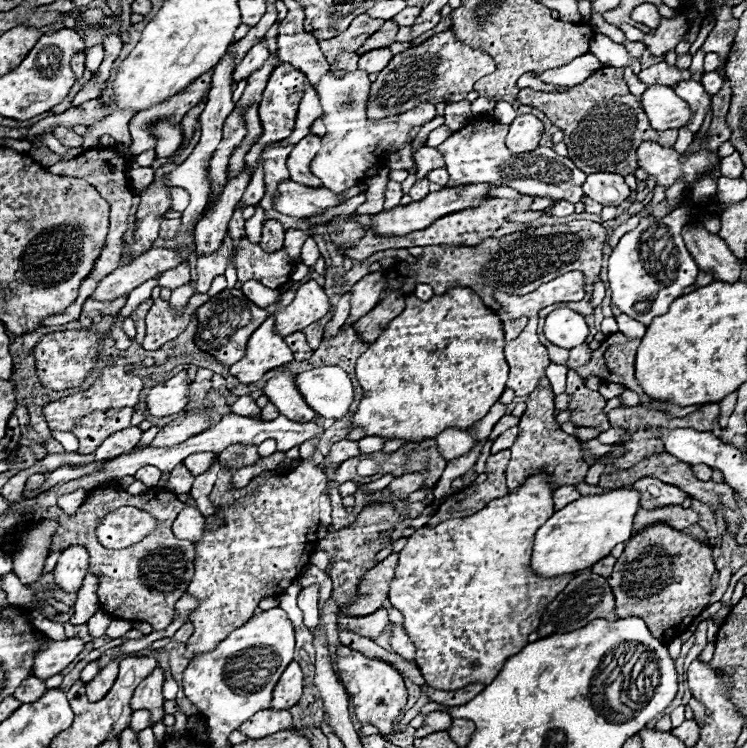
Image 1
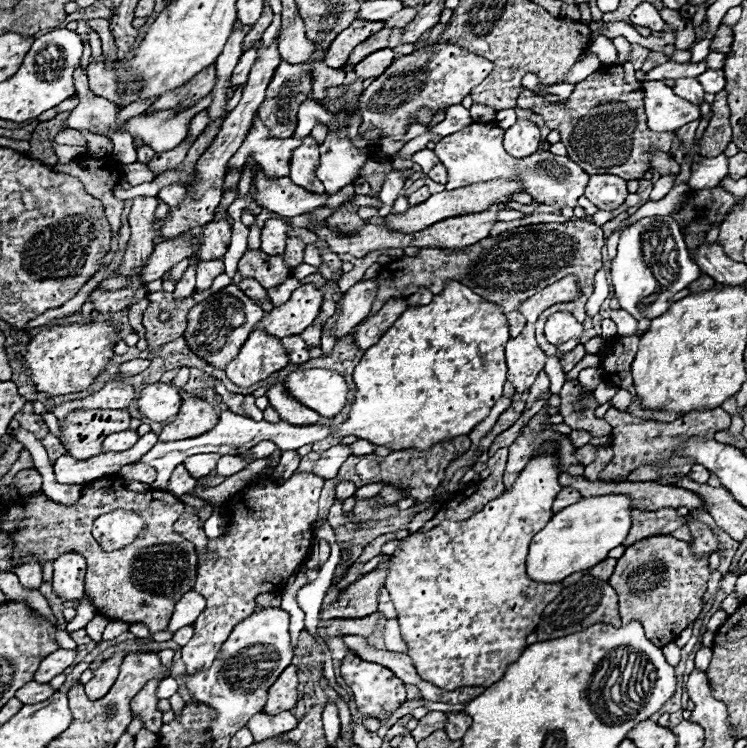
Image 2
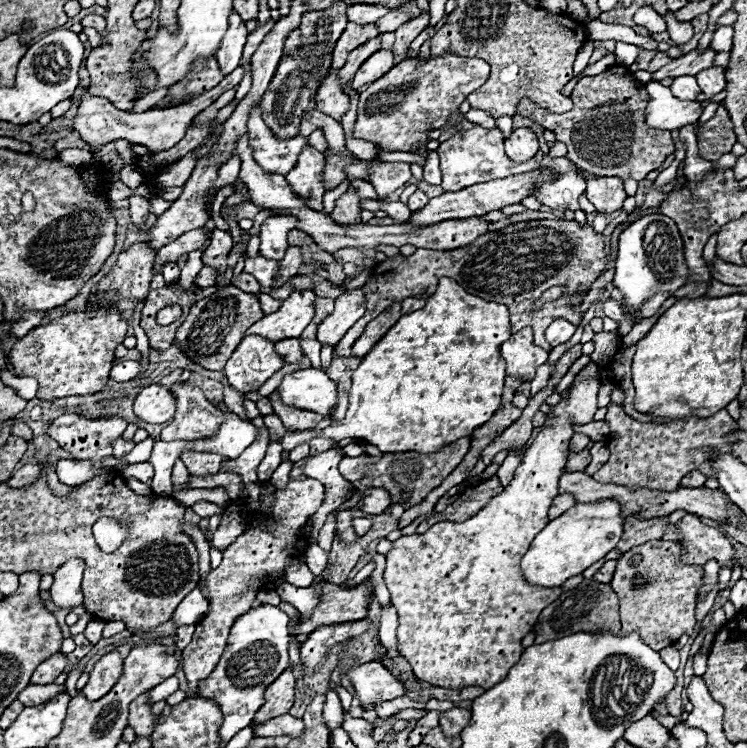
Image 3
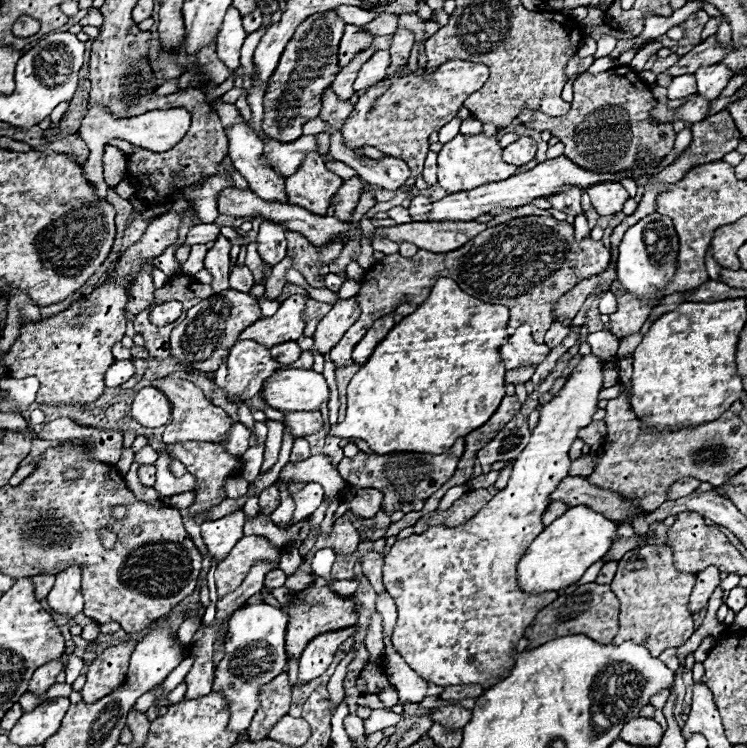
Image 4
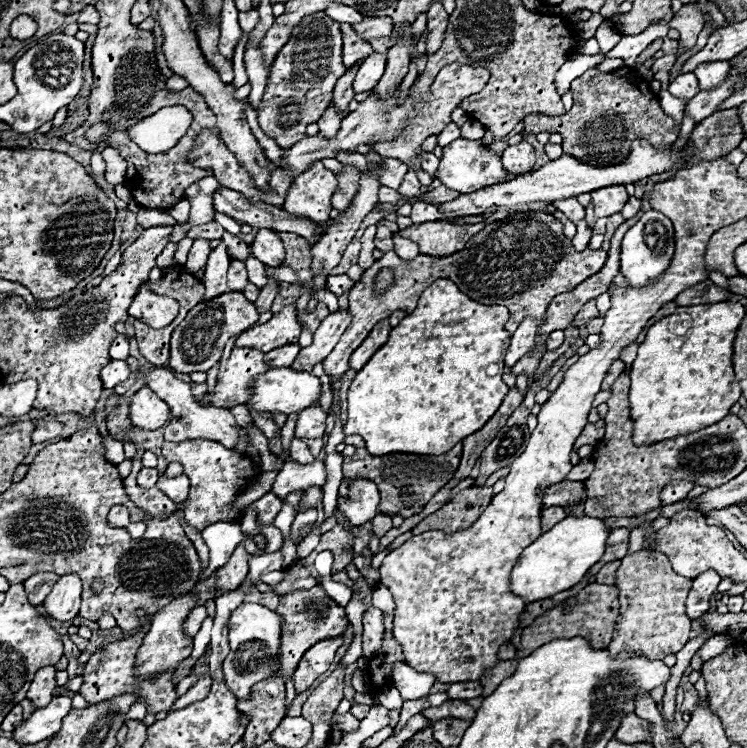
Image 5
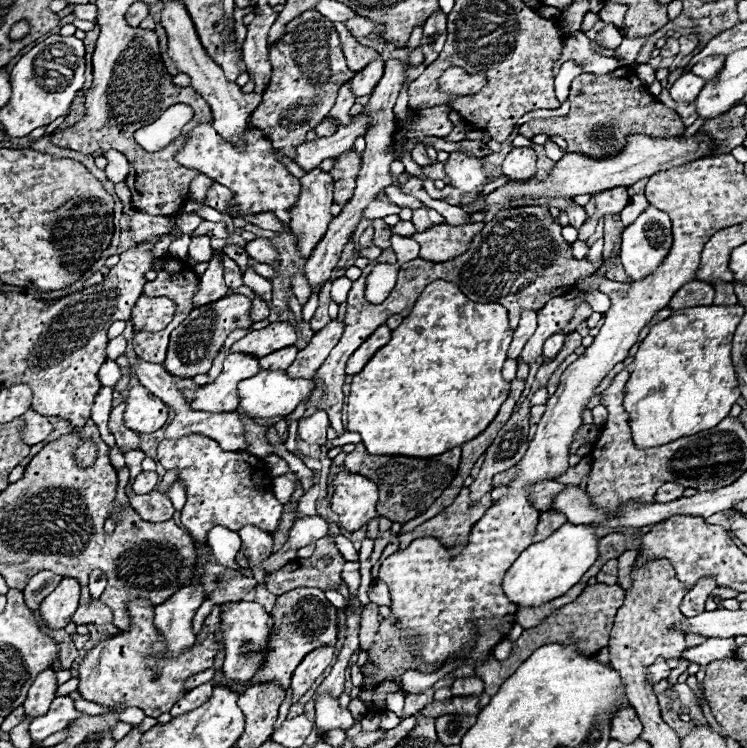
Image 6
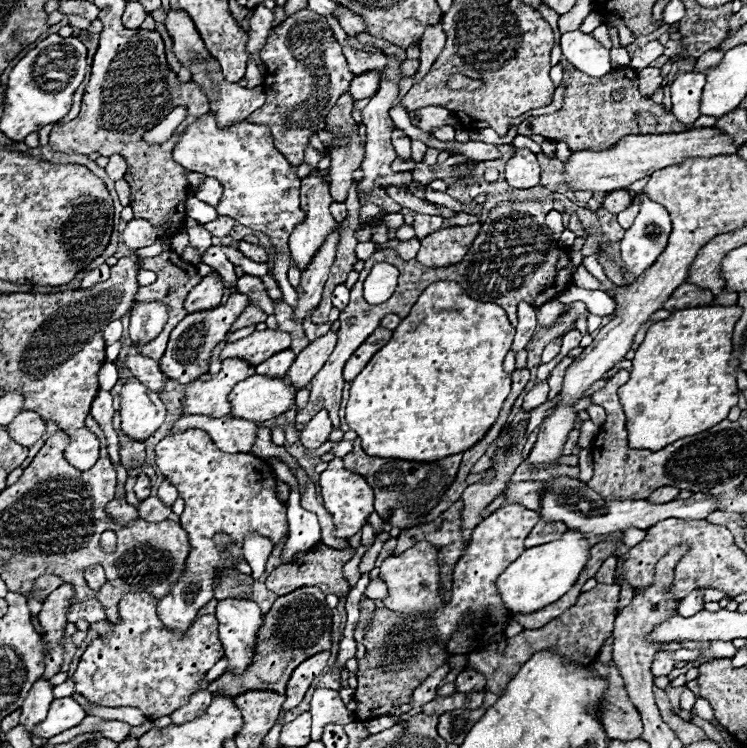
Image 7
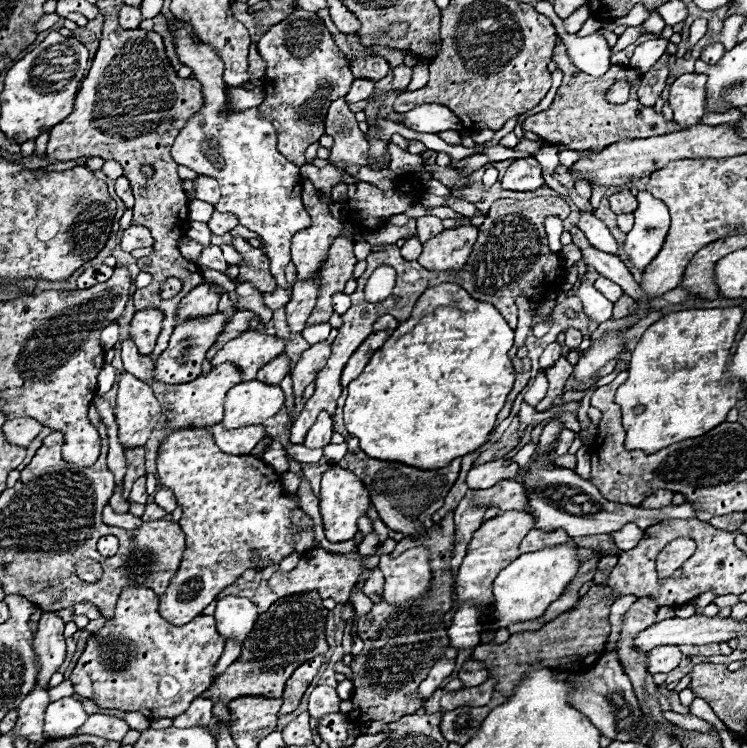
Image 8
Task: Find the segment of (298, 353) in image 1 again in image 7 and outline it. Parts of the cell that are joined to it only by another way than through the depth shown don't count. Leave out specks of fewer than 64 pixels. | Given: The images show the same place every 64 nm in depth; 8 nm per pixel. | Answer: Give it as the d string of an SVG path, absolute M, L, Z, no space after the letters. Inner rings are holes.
M282 350L280 354L270 356L266 362L256 366L256 374L260 376L270 376L270 378L284 378L288 368L294 362L294 352L292 350Z

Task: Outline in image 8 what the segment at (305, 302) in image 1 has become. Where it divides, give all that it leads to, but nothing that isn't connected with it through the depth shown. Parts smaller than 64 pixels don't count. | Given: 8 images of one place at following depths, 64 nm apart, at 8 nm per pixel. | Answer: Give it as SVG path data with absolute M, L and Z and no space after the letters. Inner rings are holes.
M244 332L242 336L230 340L218 354L210 360L212 366L222 362L232 362L242 372L242 382L256 378L256 372L266 366L272 358L280 356L284 342L276 336L266 336L258 332Z

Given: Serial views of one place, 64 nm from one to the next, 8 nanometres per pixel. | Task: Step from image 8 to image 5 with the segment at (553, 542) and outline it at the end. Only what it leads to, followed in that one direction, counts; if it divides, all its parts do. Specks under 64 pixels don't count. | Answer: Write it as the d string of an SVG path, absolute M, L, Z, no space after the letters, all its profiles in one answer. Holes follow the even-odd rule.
M552 506L552 508L546 508L542 510L542 532L544 530L550 530L554 524L562 522L562 518L566 518L566 510L562 506Z

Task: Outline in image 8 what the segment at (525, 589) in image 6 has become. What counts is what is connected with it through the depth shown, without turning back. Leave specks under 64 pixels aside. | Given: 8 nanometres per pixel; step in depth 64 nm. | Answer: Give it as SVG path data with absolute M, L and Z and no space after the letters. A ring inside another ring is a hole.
M570 540L566 546L558 548L544 548L540 552L526 552L520 558L516 558L510 566L506 566L492 584L494 594L494 606L492 614L500 628L508 628L510 624L518 622L530 622L540 618L546 608L560 598L564 588L570 584L578 570L576 560L578 546Z

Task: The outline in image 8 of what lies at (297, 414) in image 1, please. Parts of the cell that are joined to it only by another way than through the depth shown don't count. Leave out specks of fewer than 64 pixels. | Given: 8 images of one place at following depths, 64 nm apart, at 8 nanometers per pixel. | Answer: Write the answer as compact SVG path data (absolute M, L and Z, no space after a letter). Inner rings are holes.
M322 410L322 414L314 422L314 426L308 430L308 434L304 438L304 446L306 448L324 448L326 444L330 444L330 438L332 438L332 418L328 416L326 410Z

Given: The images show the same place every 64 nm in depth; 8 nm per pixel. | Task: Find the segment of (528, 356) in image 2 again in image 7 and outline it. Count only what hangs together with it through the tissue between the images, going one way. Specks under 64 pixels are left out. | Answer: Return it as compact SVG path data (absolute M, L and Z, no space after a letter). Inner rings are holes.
M520 302L518 304L518 326L516 326L516 336L514 336L514 344L512 350L520 352L522 348L526 348L530 336L536 330L536 312L534 306L530 306L528 302Z

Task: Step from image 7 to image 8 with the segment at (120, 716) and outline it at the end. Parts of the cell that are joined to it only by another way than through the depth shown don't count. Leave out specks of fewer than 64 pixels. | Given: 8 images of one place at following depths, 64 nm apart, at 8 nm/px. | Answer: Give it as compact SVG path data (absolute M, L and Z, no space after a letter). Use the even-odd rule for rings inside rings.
M126 712L126 722L130 724L132 730L140 730L140 732L144 732L150 726L150 720L140 712Z

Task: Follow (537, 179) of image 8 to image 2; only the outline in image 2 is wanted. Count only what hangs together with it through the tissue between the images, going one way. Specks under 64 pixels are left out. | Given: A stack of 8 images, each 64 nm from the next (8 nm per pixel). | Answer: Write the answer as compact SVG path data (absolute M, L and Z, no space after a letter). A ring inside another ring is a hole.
M528 120L516 122L504 134L504 148L514 158L526 158L526 156L534 154L538 150L538 146L540 146L540 130Z

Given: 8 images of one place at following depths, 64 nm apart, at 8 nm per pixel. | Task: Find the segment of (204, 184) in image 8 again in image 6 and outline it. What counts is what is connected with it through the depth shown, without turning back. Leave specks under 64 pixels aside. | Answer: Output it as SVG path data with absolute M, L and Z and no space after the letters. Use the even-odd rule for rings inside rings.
M212 182L204 200L206 200L208 206L212 206L216 210L226 210L228 202L232 200L232 194L230 194L230 190L226 190L226 186L222 186L218 182Z

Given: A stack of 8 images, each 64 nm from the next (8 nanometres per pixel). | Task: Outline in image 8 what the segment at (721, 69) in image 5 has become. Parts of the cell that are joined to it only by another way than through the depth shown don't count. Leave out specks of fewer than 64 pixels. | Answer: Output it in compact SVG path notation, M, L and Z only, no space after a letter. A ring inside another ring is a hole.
M712 42L708 46L704 46L702 54L700 54L700 60L704 60L706 64L716 64L724 54L724 46L720 42Z

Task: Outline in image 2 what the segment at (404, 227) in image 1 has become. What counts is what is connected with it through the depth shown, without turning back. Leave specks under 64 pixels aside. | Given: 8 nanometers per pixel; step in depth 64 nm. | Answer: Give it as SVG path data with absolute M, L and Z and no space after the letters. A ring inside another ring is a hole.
M494 180L494 182L478 182L474 186L464 186L458 190L444 190L440 194L430 196L426 202L412 206L406 210L406 214L388 214L386 226L394 230L422 230L422 226L430 226L434 222L440 222L442 218L454 218L462 214L476 214L482 210L488 210L494 204L506 204L512 200L512 194L524 192L522 180Z

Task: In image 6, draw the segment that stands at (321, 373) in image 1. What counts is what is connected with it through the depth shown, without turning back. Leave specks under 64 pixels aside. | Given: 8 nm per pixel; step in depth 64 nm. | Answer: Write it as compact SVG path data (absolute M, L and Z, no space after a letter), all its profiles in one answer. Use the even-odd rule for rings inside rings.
M262 370L246 380L242 380L238 384L238 408L236 412L238 414L246 414L248 418L272 418L272 416L288 416L302 398L308 398L310 390L312 390L312 380L304 380L304 378L298 378L298 380L292 380L286 376L286 372L280 372L280 370Z

